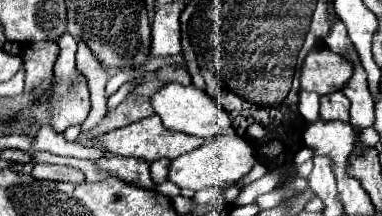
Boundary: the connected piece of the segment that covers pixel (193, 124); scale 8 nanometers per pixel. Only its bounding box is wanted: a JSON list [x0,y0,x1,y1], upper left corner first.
[149,82,229,140]

